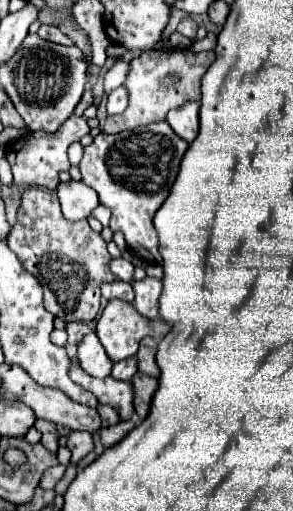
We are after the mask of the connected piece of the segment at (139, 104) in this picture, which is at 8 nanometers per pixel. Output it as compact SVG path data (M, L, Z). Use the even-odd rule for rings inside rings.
M145 50L139 56L135 56L129 62L129 74L125 80L125 88L129 94L129 106L121 116L113 116L105 122L105 132L107 134L119 134L123 130L133 130L137 126L147 126L159 120L165 120L169 110L181 108L189 100L201 100L201 78L207 72L207 68L213 64L215 52L201 52L201 54L191 54L185 50ZM167 74L177 74L181 76L179 84L175 88L163 88L161 80Z

